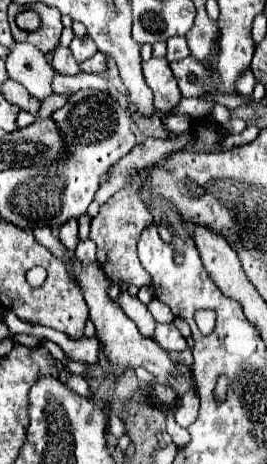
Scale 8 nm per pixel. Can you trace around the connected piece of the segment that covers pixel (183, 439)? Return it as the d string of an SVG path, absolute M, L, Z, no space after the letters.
M168 414L168 418L166 418L166 430L168 430L168 434L172 436L172 440L174 440L174 444L176 444L178 448L182 448L182 446L186 446L186 444L190 442L188 432L174 422L174 416L172 416L172 414Z

